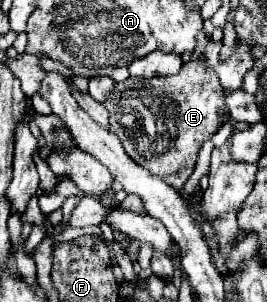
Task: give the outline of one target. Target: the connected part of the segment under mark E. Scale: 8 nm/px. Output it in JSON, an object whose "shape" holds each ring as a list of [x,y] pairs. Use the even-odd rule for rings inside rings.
{"shape":[[[204,20],[203,25],[197,36],[195,54],[191,54],[191,60],[183,64],[179,74],[159,78],[127,78],[125,82],[115,84],[113,94],[119,96],[117,102],[113,104],[113,98],[103,102],[109,110],[109,132],[121,140],[131,160],[175,190],[181,190],[193,174],[199,148],[217,132],[219,118],[227,112],[219,76],[203,66],[207,38],[214,31],[211,20]]]}

